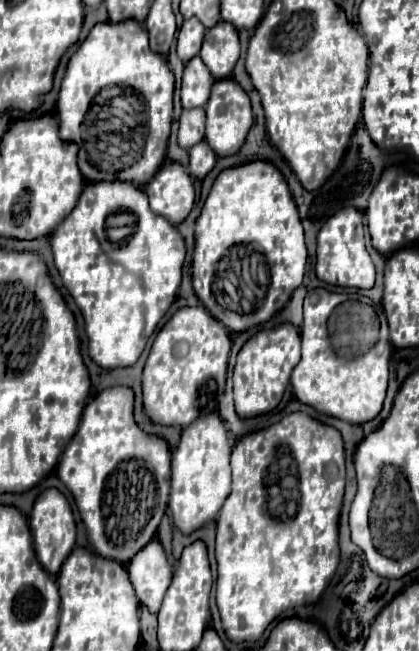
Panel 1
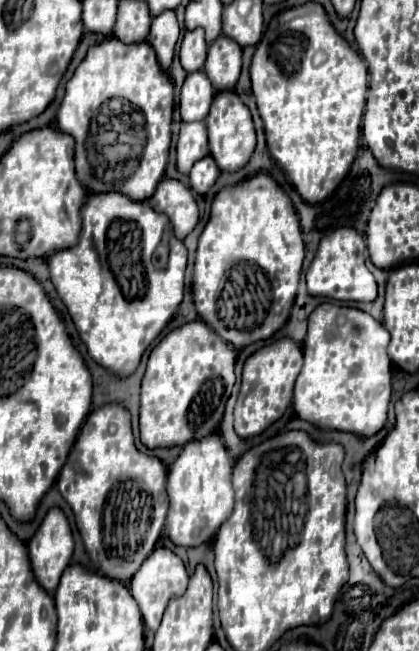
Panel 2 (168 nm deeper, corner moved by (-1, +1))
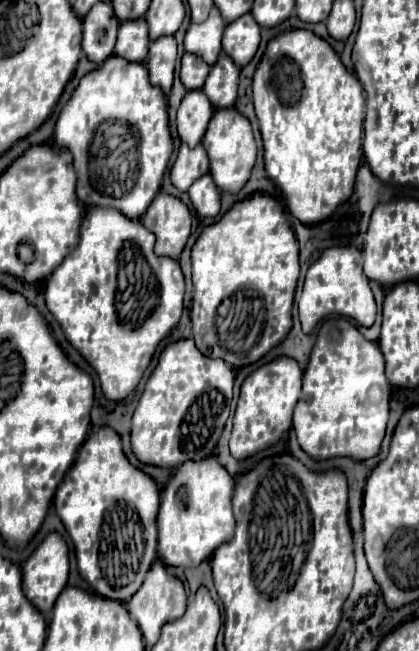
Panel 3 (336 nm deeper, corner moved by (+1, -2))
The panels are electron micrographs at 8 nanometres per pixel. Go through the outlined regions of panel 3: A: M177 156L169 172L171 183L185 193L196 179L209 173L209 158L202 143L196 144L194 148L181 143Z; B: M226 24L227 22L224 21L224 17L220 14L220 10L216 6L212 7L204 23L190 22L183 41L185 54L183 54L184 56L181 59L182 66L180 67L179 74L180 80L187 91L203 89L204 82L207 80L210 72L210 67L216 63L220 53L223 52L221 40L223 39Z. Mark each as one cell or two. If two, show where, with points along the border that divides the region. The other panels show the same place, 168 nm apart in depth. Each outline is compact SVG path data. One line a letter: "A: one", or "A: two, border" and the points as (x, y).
A: one
B: two, border (185, 52), (189, 51), (197, 54), (209, 67)

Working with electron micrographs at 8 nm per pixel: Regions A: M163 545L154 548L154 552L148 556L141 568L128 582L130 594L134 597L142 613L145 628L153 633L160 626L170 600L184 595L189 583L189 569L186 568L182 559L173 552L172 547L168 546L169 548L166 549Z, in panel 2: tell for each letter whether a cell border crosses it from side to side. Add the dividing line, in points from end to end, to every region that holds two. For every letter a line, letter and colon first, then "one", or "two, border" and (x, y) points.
A: one

